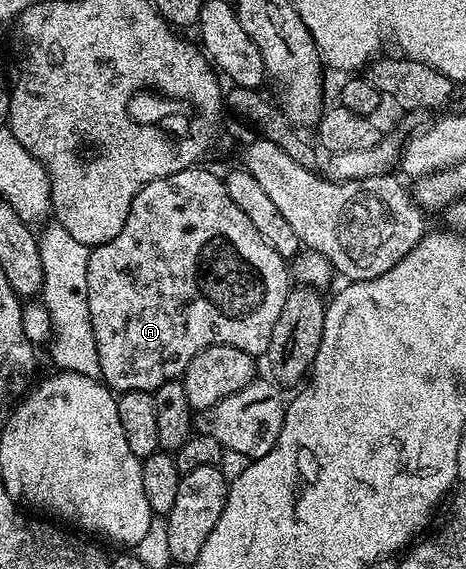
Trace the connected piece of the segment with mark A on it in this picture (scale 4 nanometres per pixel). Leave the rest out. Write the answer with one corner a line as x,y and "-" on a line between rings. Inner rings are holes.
192,167
182,169
173,175
165,175
161,179
153,179
149,184
142,185
129,207
129,215
125,219
125,227
117,231
109,243
97,245
89,255
89,271
87,272
87,294
89,295
89,315
93,323
93,335
97,343
97,359
101,363
99,377
108,389
116,394
129,391
145,391
154,393
165,382
182,378
183,372
189,367
193,355
197,355
210,345
228,345
252,355
266,354
269,339
273,339
273,323
277,323
277,315
281,315
281,307
285,307
285,299
289,292
289,265
284,257
257,231
257,227
229,199
229,191
222,180
214,177
207,169

